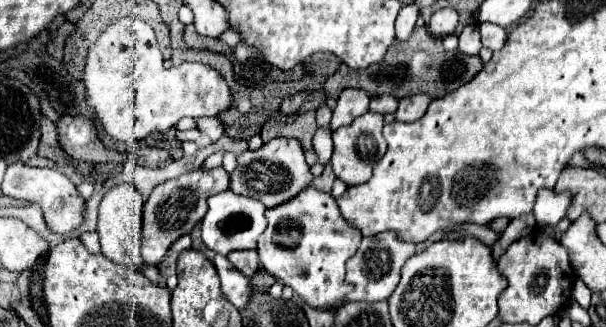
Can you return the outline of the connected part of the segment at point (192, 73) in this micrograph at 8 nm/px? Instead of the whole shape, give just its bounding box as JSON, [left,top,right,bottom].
[82,16,232,142]

